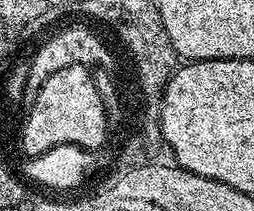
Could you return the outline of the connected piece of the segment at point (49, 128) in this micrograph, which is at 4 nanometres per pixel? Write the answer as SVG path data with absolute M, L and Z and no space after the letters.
M78 66L68 67L65 70L57 70L46 80L45 86L30 101L31 109L27 112L27 121L23 124L23 156L30 158L43 153L39 146L47 146L47 150L53 150L59 144L75 144L79 148L98 148L102 143L108 143L109 134L103 130L103 112L95 101L94 88L89 87L87 72Z

